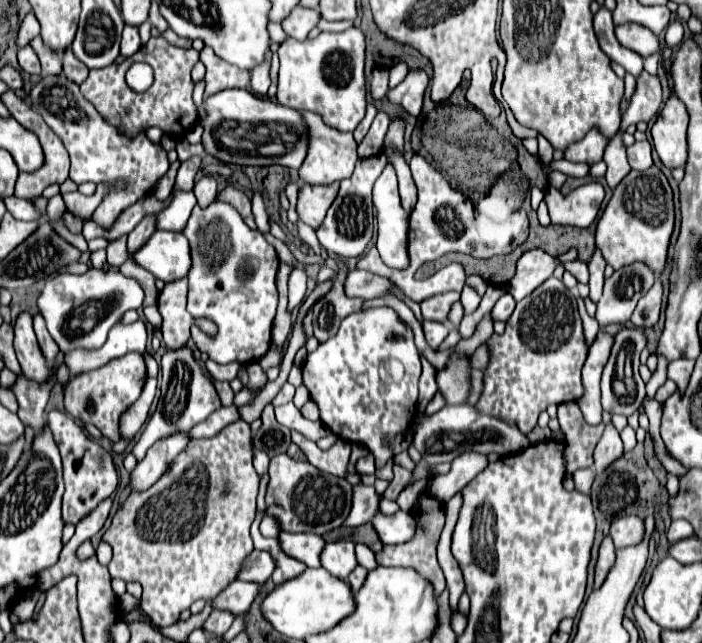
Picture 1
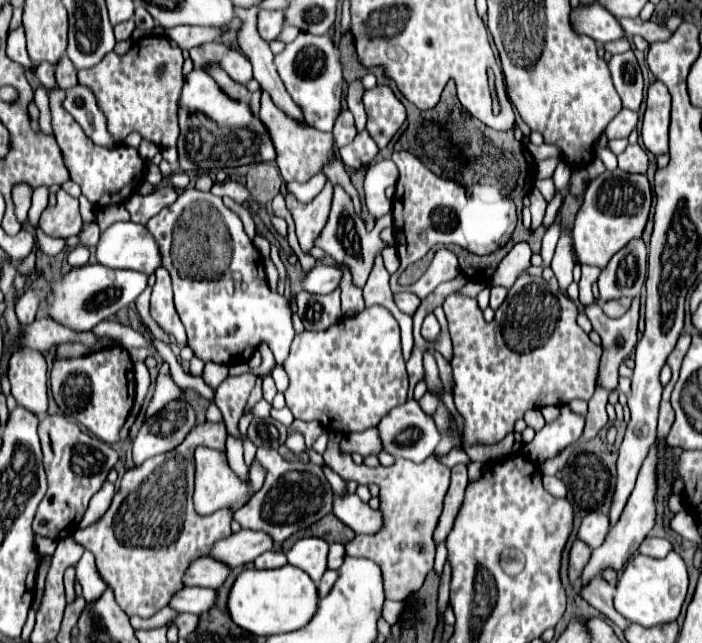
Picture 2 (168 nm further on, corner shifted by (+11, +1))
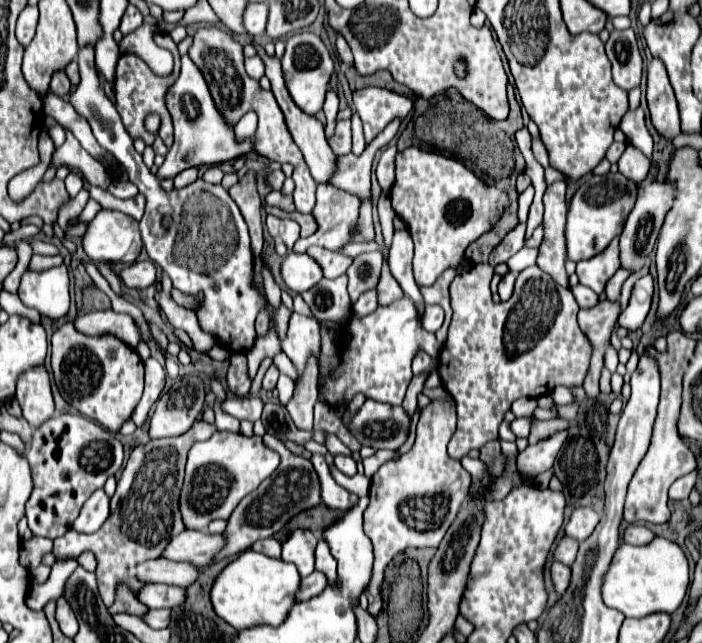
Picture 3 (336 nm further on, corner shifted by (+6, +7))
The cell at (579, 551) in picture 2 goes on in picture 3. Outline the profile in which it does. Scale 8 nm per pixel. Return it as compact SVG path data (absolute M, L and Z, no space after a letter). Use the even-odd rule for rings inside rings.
M561 537L557 541L557 549L555 549L555 561L561 561L565 565L573 565L575 557L577 557L577 549L579 549L579 541L569 539L569 537Z

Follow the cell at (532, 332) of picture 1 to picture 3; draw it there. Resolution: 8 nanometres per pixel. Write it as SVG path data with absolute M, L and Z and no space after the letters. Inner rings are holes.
M489 263L473 265L469 273L455 277L449 285L453 319L449 325L449 337L439 355L439 373L443 387L453 395L457 403L457 431L449 443L449 455L457 461L461 461L471 449L479 449L489 441L499 439L499 425L503 423L505 413L511 409L511 403L515 399L537 399L541 395L551 395L559 385L567 389L583 387L593 353L589 337L577 325L579 305L569 287L557 285L539 267L527 267L517 275L515 293L511 295L511 299L493 303L490 283L494 273L494 268Z

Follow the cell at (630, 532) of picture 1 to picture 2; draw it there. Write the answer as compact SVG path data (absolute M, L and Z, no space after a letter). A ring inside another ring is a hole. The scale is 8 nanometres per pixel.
M588 513L582 519L576 537L582 539L590 549L596 549L596 547L600 547L604 543L604 539L608 535L608 529L610 529L610 525L608 525L608 517L606 515Z

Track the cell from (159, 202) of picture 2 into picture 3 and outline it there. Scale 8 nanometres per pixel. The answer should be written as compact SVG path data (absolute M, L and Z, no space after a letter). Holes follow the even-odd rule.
M187 169L187 171L181 171L175 179L173 179L173 187L175 189L181 189L181 187L185 187L185 185L189 185L189 183L193 183L195 179L197 179L197 175L199 175L199 171L197 169Z

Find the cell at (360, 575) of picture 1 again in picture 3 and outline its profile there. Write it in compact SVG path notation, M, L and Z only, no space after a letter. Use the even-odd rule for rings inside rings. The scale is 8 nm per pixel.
M313 571L313 575L301 579L301 591L297 593L297 599L305 601L305 599L315 597L325 589L325 585L327 585L325 575L321 575L321 571Z

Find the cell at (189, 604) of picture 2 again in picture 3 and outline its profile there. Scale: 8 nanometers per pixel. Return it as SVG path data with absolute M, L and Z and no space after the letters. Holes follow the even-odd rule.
M145 585L141 595L137 597L141 603L145 603L149 609L163 609L163 607L179 607L187 599L187 589L185 587L173 587L173 585Z

